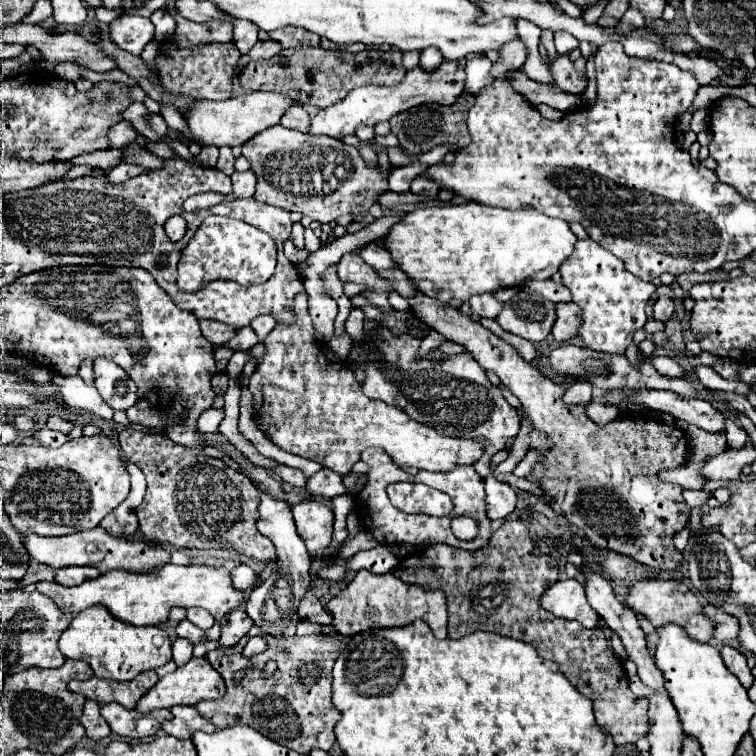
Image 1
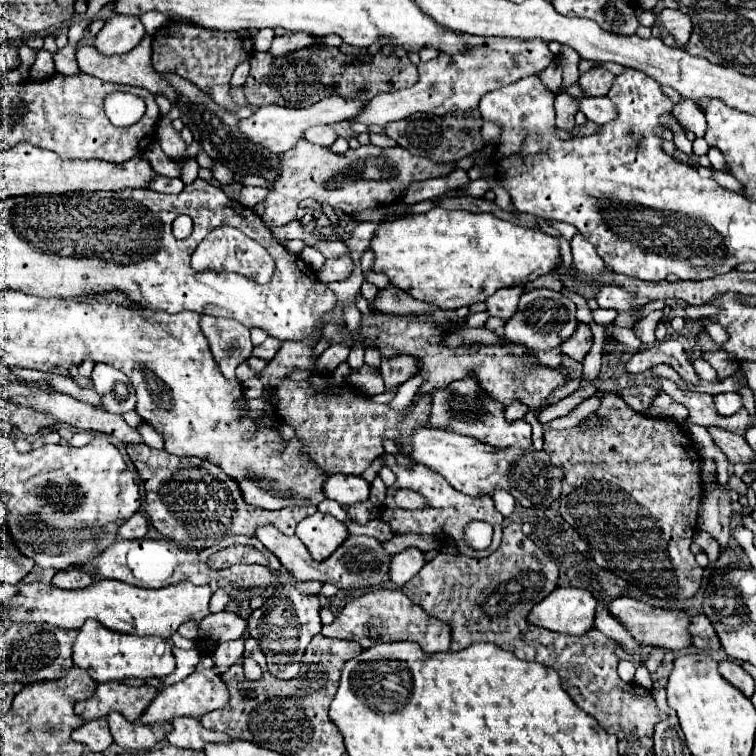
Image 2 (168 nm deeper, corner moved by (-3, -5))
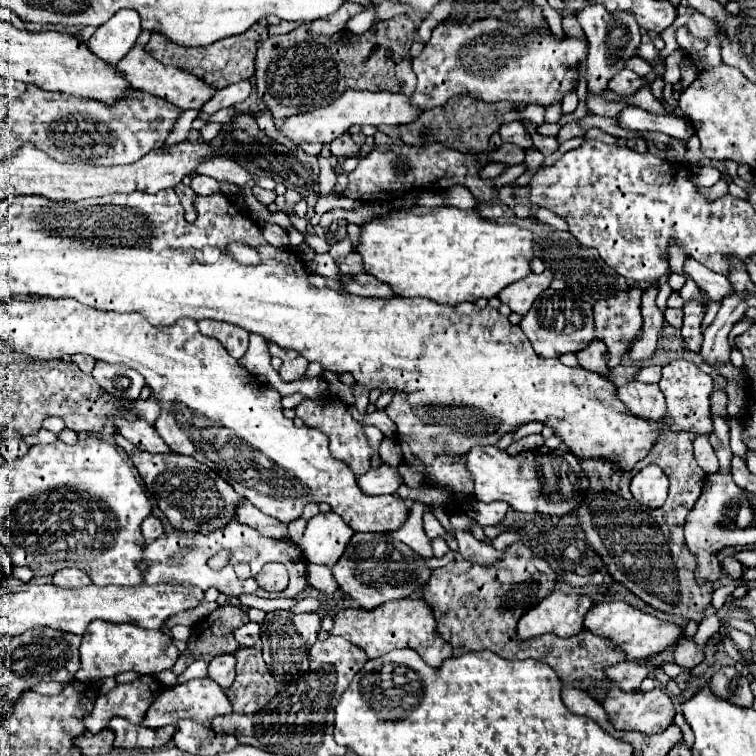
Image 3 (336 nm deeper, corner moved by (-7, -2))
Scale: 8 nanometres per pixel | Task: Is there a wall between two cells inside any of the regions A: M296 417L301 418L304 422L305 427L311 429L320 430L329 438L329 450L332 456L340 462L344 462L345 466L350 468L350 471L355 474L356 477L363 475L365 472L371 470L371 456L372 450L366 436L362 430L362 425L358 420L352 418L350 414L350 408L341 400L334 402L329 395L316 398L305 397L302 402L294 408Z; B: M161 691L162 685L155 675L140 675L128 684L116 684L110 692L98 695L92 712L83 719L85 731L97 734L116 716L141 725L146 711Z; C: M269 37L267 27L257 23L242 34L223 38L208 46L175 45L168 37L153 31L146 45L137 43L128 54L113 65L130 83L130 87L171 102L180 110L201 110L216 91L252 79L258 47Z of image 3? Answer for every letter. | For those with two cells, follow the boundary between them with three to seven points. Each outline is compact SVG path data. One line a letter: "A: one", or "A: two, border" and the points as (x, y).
A: one
B: one
C: two, border (146, 45), (145, 49), (157, 60), (165, 65), (180, 67), (192, 73), (216, 90)

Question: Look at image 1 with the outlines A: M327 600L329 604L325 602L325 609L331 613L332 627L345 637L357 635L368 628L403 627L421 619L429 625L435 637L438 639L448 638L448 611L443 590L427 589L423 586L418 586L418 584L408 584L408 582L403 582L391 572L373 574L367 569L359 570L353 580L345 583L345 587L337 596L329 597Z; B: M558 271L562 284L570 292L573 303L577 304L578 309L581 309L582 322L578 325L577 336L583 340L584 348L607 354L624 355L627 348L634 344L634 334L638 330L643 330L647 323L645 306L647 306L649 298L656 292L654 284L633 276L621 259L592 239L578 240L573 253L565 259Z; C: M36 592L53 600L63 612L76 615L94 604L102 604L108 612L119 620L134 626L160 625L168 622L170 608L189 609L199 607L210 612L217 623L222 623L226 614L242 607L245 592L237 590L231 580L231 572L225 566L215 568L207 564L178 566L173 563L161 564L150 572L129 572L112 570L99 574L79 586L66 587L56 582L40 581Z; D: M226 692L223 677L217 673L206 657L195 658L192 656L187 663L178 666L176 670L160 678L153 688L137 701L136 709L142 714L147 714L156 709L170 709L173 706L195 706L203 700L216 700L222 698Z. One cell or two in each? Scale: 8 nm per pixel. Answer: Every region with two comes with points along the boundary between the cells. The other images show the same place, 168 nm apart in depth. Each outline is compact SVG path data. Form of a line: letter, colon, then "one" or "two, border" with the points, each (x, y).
A: one
B: one
C: one
D: one

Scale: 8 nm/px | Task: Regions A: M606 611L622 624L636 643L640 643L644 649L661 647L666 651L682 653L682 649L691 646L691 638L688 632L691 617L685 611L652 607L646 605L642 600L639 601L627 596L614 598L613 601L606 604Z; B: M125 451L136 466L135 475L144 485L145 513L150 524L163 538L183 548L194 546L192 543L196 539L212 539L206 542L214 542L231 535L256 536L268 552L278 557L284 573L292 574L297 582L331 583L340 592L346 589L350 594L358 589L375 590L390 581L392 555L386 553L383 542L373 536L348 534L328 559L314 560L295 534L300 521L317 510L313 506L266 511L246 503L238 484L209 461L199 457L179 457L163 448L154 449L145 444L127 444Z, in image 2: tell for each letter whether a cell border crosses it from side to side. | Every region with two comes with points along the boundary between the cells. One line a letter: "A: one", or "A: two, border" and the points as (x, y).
A: one
B: two, border (294, 534), (288, 535), (273, 524), (264, 524), (254, 532), (255, 535)

